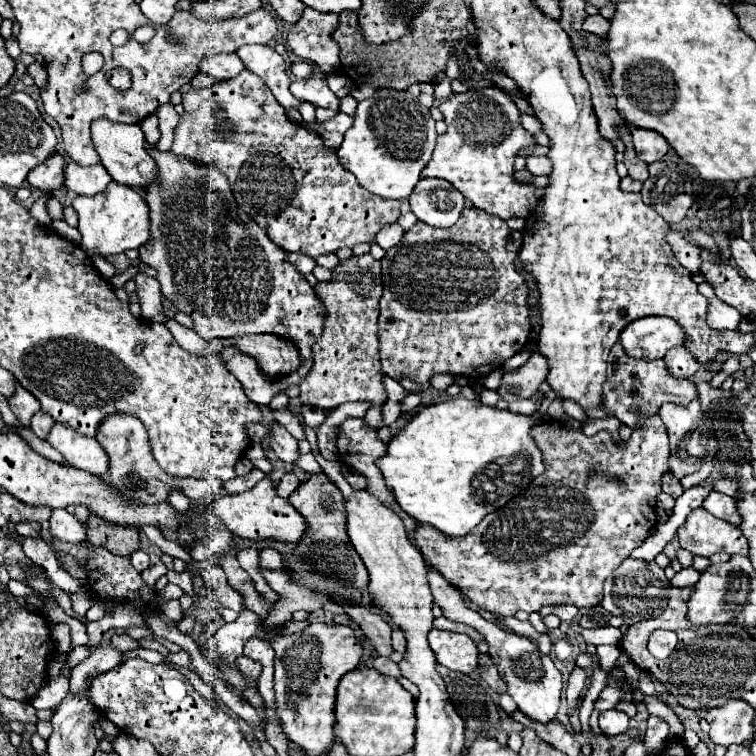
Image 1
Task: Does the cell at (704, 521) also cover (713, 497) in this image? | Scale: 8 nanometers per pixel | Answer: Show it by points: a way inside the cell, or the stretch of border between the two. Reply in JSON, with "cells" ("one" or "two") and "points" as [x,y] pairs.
{"cells":"two","points":[[701,507],[710,511],[715,517],[739,526]]}

